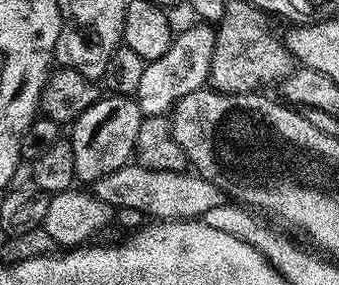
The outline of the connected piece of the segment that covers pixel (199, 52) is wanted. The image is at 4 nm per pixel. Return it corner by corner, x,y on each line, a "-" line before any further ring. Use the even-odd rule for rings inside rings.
209,24
196,25
190,30
183,31
182,34
180,31
174,37
171,48
167,48
167,52
159,56
159,60
146,65
135,93
142,115
168,115
177,102
183,100
183,96
202,89
209,82
209,65
213,59
215,45
214,27

